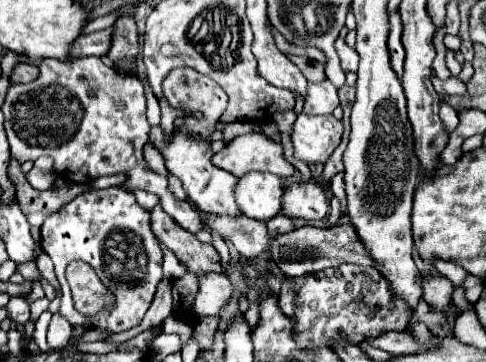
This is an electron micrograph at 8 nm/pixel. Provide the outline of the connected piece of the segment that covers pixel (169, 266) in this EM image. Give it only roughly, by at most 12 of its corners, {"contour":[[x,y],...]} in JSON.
{"contour":[[164,249],[164,277],[174,281],[188,269]]}

